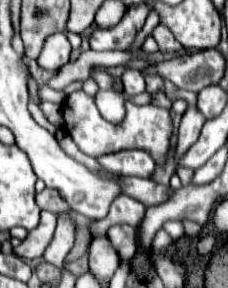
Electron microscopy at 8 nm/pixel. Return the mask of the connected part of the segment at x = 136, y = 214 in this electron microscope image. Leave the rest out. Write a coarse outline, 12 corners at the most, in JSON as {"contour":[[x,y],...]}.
{"contour":[[126,194],[110,204],[108,216],[98,224],[138,226],[146,206]]}

